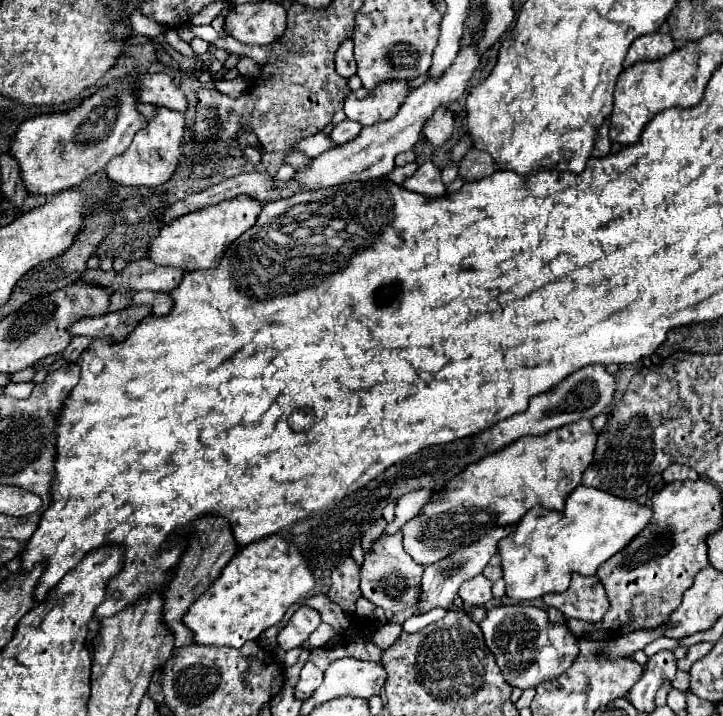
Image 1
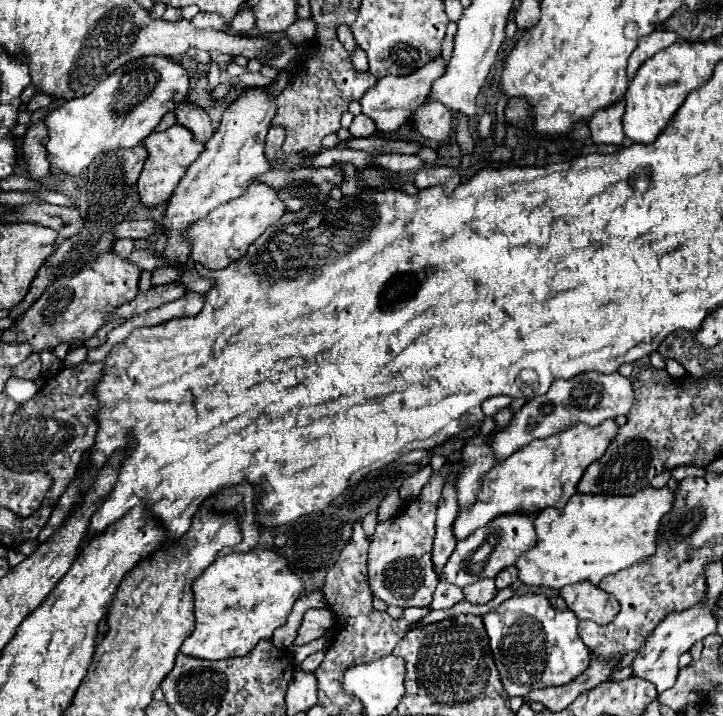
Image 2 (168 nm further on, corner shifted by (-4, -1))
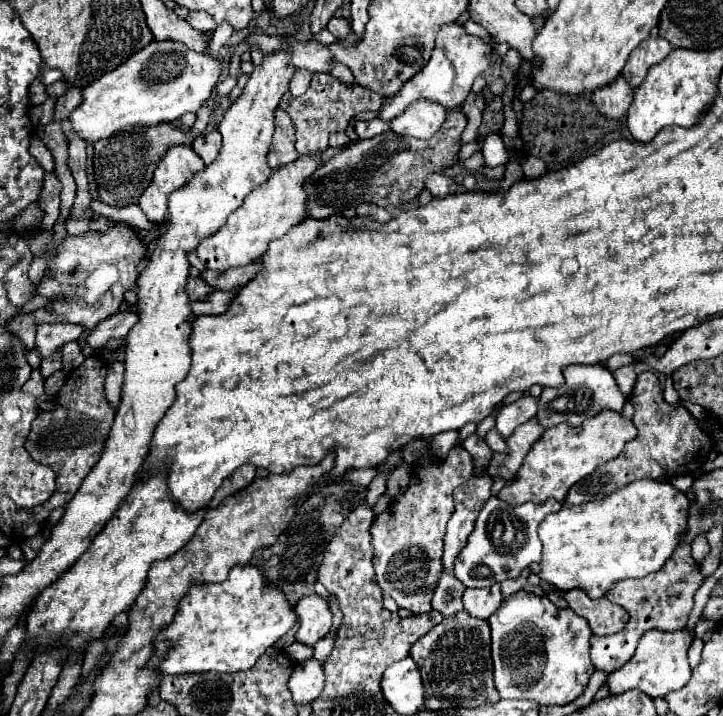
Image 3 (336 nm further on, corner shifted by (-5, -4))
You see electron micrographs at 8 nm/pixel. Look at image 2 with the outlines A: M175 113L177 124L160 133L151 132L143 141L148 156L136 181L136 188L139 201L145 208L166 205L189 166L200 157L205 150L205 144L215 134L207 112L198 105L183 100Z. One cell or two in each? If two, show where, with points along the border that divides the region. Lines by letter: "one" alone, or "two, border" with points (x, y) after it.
A: two, border (177, 124), (183, 126), (195, 140), (204, 144)

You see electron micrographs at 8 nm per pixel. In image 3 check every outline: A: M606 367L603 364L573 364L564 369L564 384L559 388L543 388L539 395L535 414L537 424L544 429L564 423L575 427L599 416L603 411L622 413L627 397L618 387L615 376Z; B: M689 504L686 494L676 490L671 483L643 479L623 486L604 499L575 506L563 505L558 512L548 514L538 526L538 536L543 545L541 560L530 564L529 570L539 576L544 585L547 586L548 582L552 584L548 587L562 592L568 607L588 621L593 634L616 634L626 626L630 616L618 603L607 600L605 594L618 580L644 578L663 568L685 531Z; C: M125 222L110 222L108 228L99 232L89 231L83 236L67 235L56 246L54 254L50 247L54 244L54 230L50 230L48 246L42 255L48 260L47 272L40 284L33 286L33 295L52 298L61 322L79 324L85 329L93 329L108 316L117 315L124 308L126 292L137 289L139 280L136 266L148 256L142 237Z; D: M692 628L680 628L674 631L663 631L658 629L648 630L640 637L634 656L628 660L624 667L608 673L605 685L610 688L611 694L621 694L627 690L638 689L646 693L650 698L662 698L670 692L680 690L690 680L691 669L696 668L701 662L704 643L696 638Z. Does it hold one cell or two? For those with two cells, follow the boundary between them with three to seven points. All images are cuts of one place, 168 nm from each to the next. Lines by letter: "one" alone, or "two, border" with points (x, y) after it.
A: one
B: two, border (562, 593), (572, 587), (579, 587), (593, 598), (604, 597)
C: one
D: two, border (695, 636), (686, 652), (686, 659), (691, 668)

